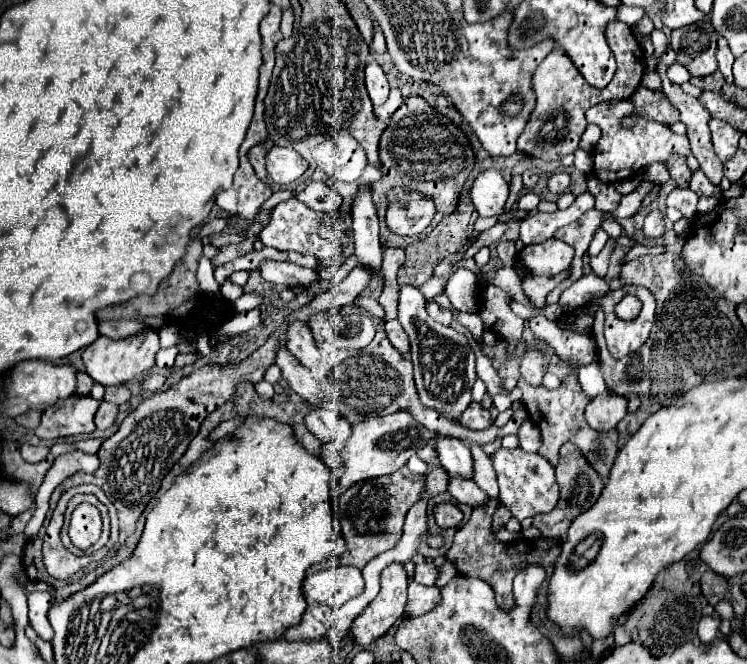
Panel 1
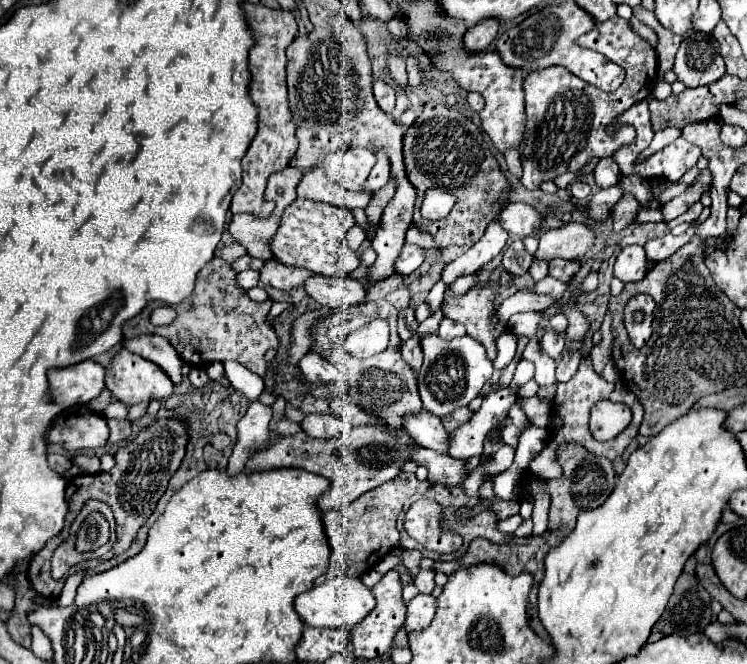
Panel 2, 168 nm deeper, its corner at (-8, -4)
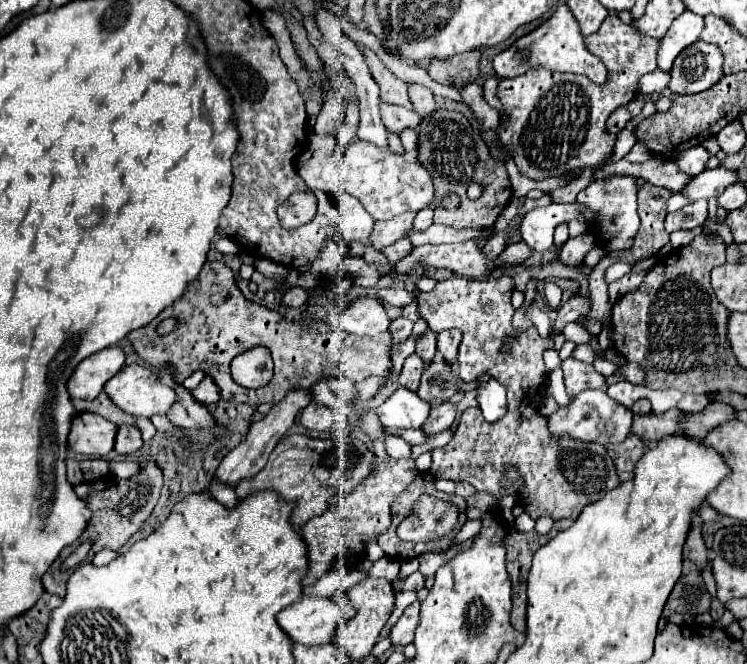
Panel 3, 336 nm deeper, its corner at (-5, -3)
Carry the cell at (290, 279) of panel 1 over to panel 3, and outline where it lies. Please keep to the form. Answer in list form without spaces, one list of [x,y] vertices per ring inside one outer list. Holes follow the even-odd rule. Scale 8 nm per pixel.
[[[358,297],[350,301],[348,309],[340,311],[342,319],[348,319],[348,333],[354,335],[378,335],[390,327],[390,317],[386,315],[382,303],[372,297]]]

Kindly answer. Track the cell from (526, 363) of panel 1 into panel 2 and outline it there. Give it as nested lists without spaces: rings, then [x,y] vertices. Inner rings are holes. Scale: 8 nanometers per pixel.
[[[549,330],[549,332],[545,332],[545,336],[541,338],[541,346],[543,346],[543,354],[547,354],[547,356],[551,356],[551,358],[559,358],[561,356],[561,350],[563,350],[563,346],[565,346],[565,340],[563,340],[563,336],[561,334],[557,334],[557,332],[553,332],[553,330]]]

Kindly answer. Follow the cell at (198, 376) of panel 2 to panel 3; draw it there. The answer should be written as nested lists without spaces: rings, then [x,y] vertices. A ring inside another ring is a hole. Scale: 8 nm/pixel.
[[[204,377],[204,379],[200,381],[200,385],[198,385],[196,389],[192,389],[190,393],[194,395],[194,399],[196,399],[198,403],[216,403],[216,401],[220,399],[214,381],[210,381],[208,377]]]

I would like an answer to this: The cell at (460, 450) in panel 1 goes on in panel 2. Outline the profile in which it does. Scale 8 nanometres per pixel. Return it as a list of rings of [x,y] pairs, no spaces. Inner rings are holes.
[[[421,408],[421,412],[417,412],[417,414],[401,416],[401,426],[405,428],[405,432],[409,432],[409,436],[413,436],[413,440],[419,446],[437,450],[441,454],[447,452],[449,434],[443,428],[439,416],[433,416],[431,412],[425,412]]]

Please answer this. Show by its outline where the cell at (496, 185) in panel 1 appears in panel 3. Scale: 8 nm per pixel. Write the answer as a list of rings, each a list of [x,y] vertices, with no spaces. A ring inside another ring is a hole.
[[[552,203],[548,207],[536,207],[522,215],[520,235],[534,251],[548,251],[554,241],[554,227],[562,221],[578,219],[582,223],[594,223],[594,211],[582,203]]]

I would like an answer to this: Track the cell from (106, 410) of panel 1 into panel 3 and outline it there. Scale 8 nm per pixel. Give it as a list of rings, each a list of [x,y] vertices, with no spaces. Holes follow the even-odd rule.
[[[118,425],[114,451],[116,453],[132,453],[132,451],[136,451],[140,447],[142,447],[140,431],[134,425]]]

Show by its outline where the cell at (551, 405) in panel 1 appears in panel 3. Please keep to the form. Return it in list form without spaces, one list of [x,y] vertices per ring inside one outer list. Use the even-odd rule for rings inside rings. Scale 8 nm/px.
[[[572,357],[564,361],[564,381],[570,399],[586,389],[602,389],[602,391],[608,389],[606,379],[592,365],[576,361]]]

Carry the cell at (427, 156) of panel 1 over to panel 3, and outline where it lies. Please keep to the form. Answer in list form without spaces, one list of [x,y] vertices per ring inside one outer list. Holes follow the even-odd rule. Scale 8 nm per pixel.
[[[436,109],[426,115],[418,125],[418,161],[426,171],[430,171],[434,179],[434,199],[430,207],[434,207],[434,223],[450,225],[454,229],[490,229],[498,215],[504,211],[512,197],[510,177],[506,167],[496,163],[490,157],[490,151],[482,139],[482,135],[470,125],[470,121],[458,113],[448,109]],[[470,183],[482,185],[482,195],[476,201],[466,199],[466,187]],[[458,195],[462,199],[460,207],[454,211],[444,209],[440,203],[444,197]]]

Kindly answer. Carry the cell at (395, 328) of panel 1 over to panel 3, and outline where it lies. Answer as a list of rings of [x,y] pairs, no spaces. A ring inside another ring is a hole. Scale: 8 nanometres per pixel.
[[[412,353],[406,361],[404,361],[404,367],[398,375],[398,383],[410,391],[416,391],[418,389],[418,379],[422,375],[422,367],[424,367],[424,361],[420,355]]]

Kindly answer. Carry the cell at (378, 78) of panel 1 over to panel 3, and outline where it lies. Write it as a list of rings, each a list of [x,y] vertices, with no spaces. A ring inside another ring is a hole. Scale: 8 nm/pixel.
[[[380,103],[380,113],[382,113],[382,123],[386,125],[388,131],[400,133],[404,127],[418,127],[420,123],[418,113],[392,103]]]

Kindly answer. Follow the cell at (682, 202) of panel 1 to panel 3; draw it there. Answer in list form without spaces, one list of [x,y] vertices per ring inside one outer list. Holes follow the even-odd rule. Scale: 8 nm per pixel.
[[[696,201],[690,203],[682,209],[678,209],[676,213],[668,213],[666,215],[666,231],[678,231],[678,229],[692,229],[704,223],[704,219],[708,217],[708,203],[706,201]]]

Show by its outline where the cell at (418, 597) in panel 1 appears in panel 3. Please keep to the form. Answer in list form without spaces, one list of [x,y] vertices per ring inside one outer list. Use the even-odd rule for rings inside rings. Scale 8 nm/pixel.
[[[420,601],[412,603],[404,611],[404,615],[398,619],[398,623],[392,627],[392,631],[390,631],[392,643],[394,645],[408,645],[408,643],[412,643],[418,623],[420,623]]]

